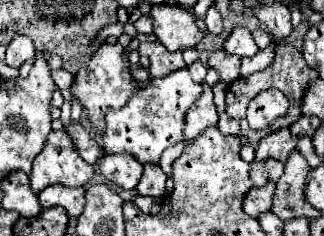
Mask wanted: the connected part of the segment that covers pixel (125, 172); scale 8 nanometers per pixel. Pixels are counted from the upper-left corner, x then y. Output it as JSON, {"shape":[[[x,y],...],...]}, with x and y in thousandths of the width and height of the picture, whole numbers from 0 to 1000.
{"shape":[[[370,644],[370,661],[315,661],[302,712],[346,780],[383,805],[414,805],[444,729],[444,703],[395,644]]]}

